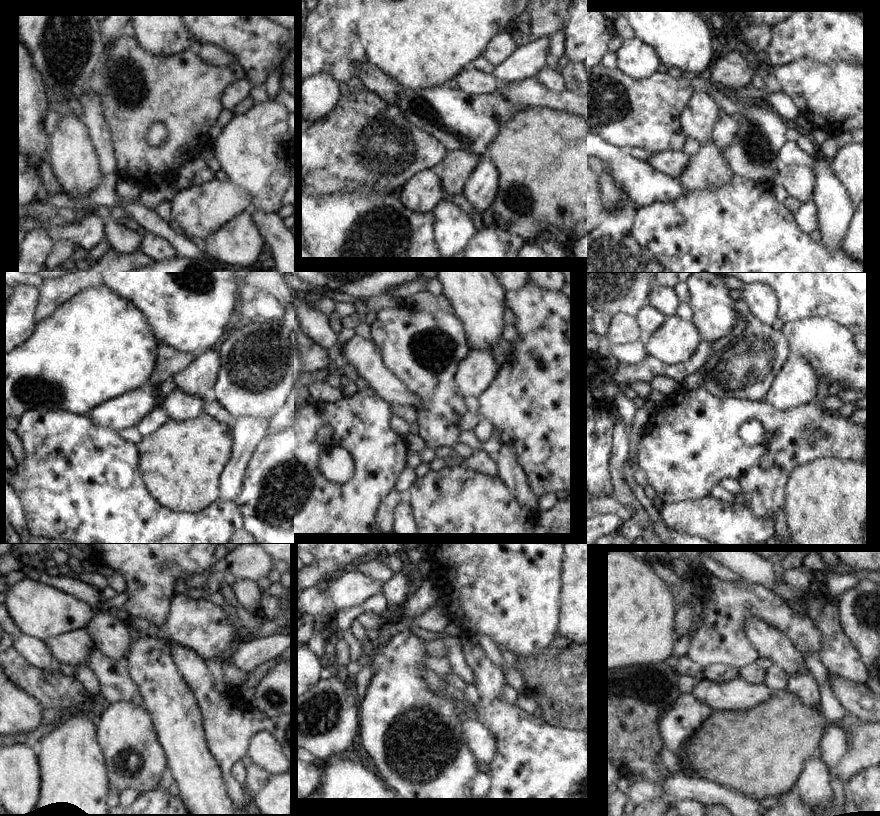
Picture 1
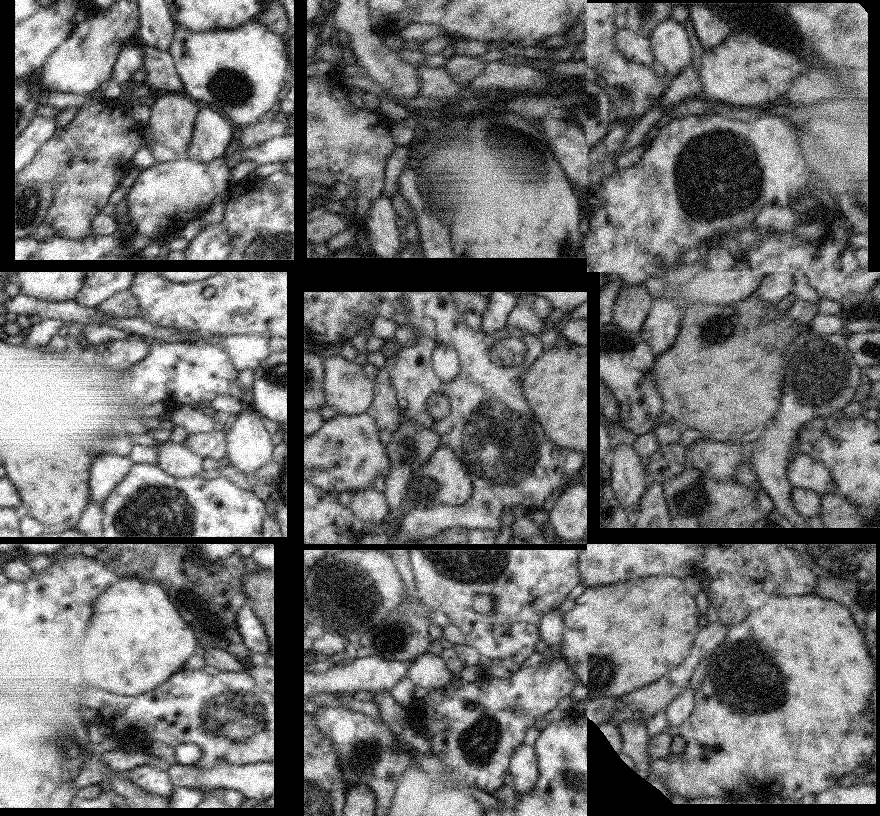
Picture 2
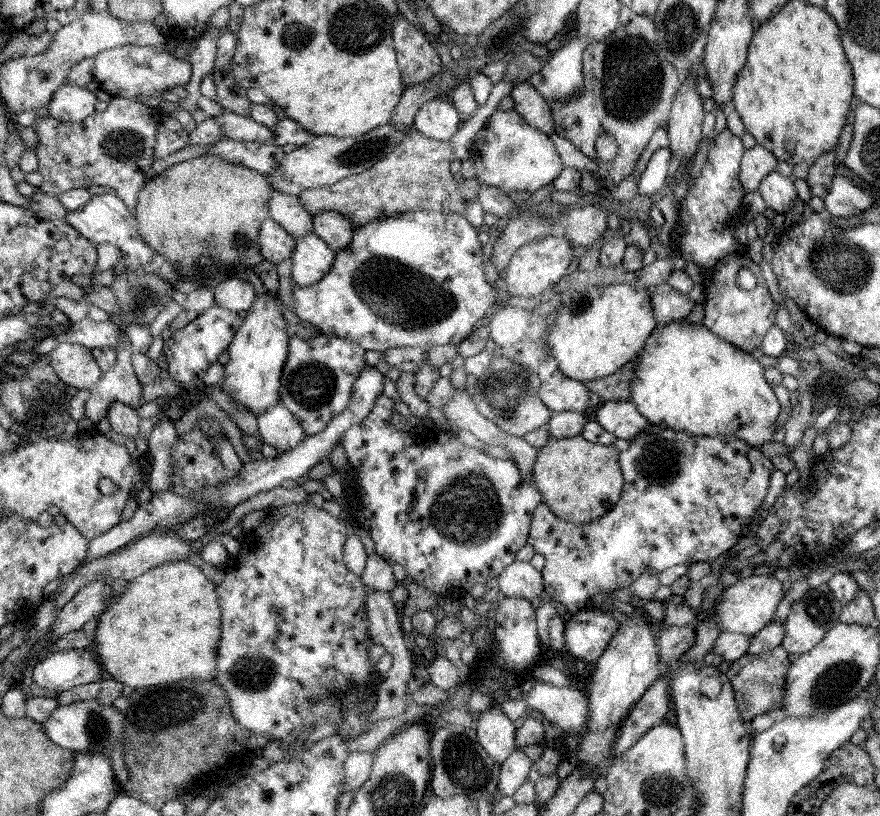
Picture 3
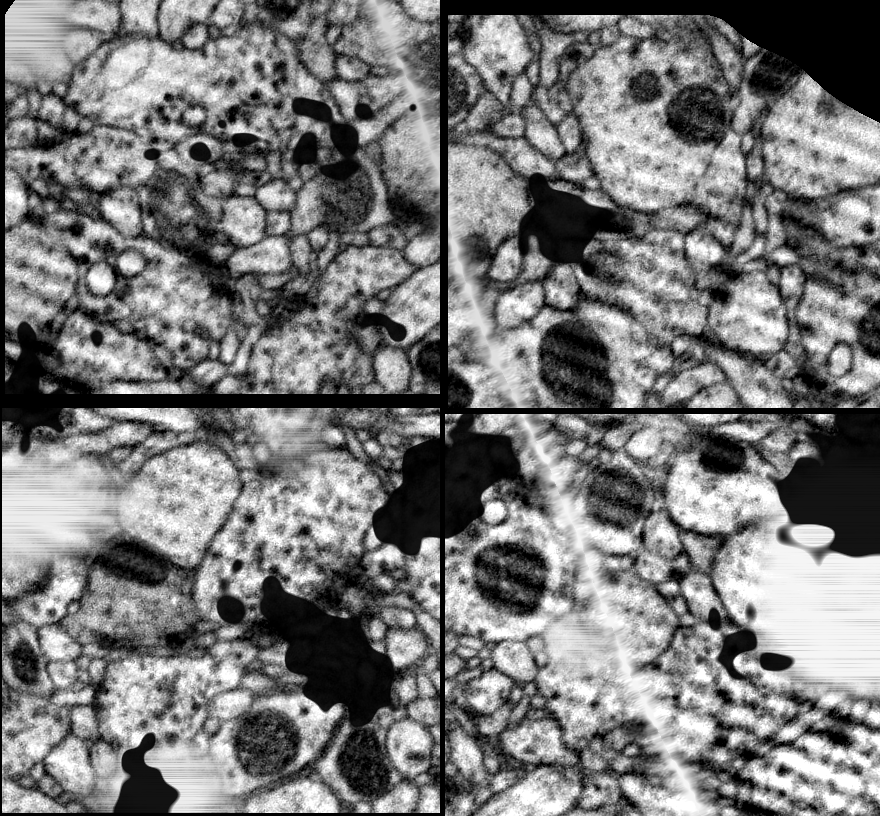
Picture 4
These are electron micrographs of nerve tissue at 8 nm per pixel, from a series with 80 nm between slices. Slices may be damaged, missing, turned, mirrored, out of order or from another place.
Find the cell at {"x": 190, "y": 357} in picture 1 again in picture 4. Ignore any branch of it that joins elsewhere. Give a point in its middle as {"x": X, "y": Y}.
{"x": 700, "y": 549}

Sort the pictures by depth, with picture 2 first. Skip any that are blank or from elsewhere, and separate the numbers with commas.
2, 1, 4, 3

